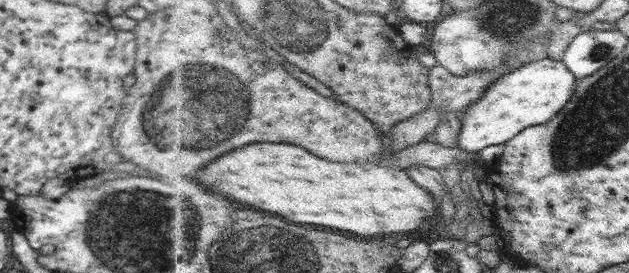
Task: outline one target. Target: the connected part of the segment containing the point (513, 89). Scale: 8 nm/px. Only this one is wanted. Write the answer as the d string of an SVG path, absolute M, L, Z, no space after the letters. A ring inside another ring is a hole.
M549 56L499 78L482 100L462 113L462 148L474 153L482 152L488 146L510 142L528 127L551 123L574 98L579 82L566 61Z

